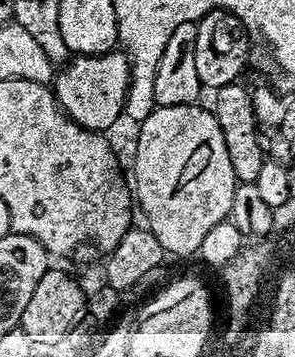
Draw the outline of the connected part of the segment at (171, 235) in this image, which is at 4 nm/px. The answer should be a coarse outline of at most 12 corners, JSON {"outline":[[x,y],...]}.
{"outline":[[200,104],[140,122],[135,201],[166,254],[194,256],[239,184]]}

